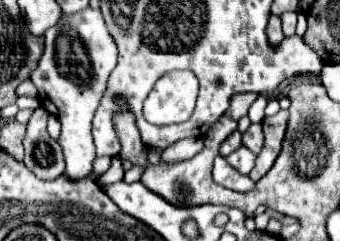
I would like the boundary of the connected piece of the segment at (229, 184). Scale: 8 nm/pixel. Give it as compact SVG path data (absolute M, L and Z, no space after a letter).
M224 157L214 159L214 181L232 191L252 191L254 187L254 181L248 175L240 175L234 167L230 167Z

